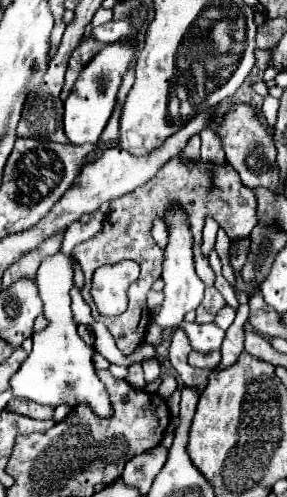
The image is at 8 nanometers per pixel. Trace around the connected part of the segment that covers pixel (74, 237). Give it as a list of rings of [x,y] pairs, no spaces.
[[[94,212],[94,218],[92,222],[84,224],[84,222],[76,222],[76,224],[70,224],[68,228],[68,236],[64,236],[62,240],[62,254],[70,254],[74,250],[76,244],[84,242],[84,240],[90,240],[94,234],[98,234],[102,230],[102,222],[104,222],[104,216],[102,212]]]

